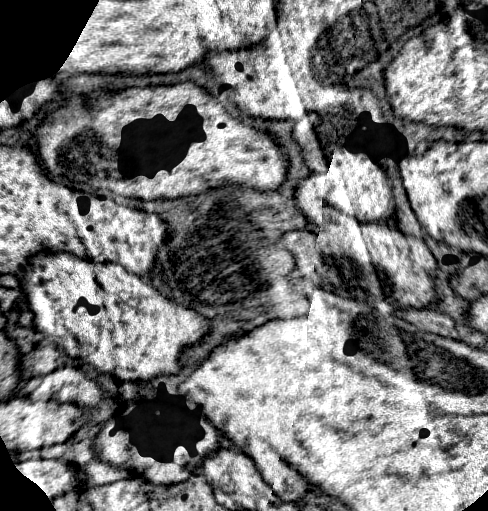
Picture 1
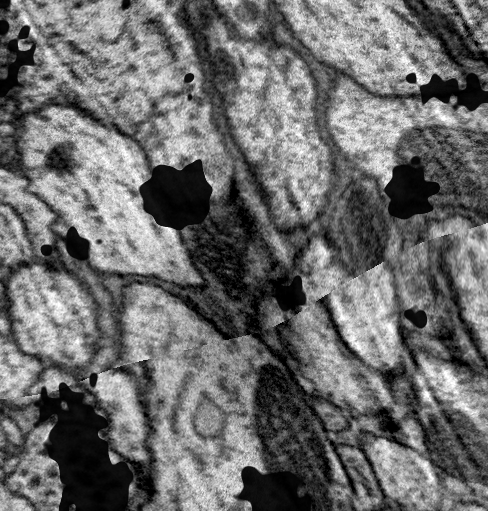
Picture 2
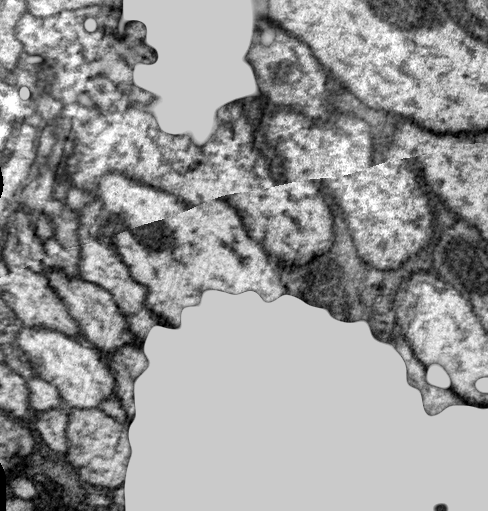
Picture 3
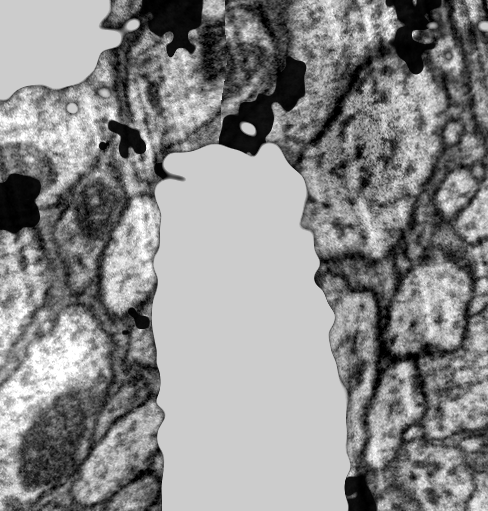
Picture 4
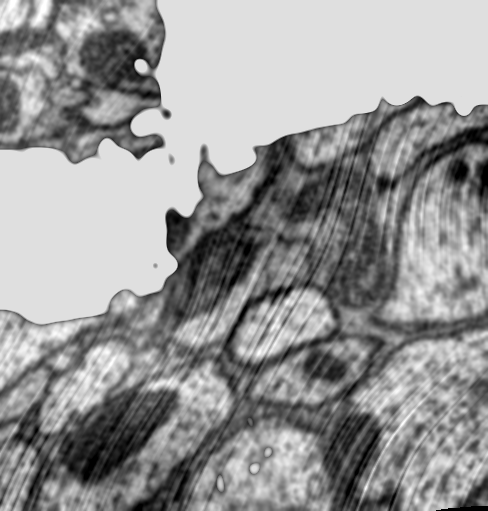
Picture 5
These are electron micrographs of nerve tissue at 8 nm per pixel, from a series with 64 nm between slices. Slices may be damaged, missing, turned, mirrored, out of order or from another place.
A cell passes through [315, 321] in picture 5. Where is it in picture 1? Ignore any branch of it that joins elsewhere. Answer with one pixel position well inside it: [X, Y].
[354, 181]

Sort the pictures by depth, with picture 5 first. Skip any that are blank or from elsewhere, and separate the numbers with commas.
5, 4, 1, 2, 3

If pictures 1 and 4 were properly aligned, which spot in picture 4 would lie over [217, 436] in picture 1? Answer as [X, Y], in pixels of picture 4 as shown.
[382, 361]

